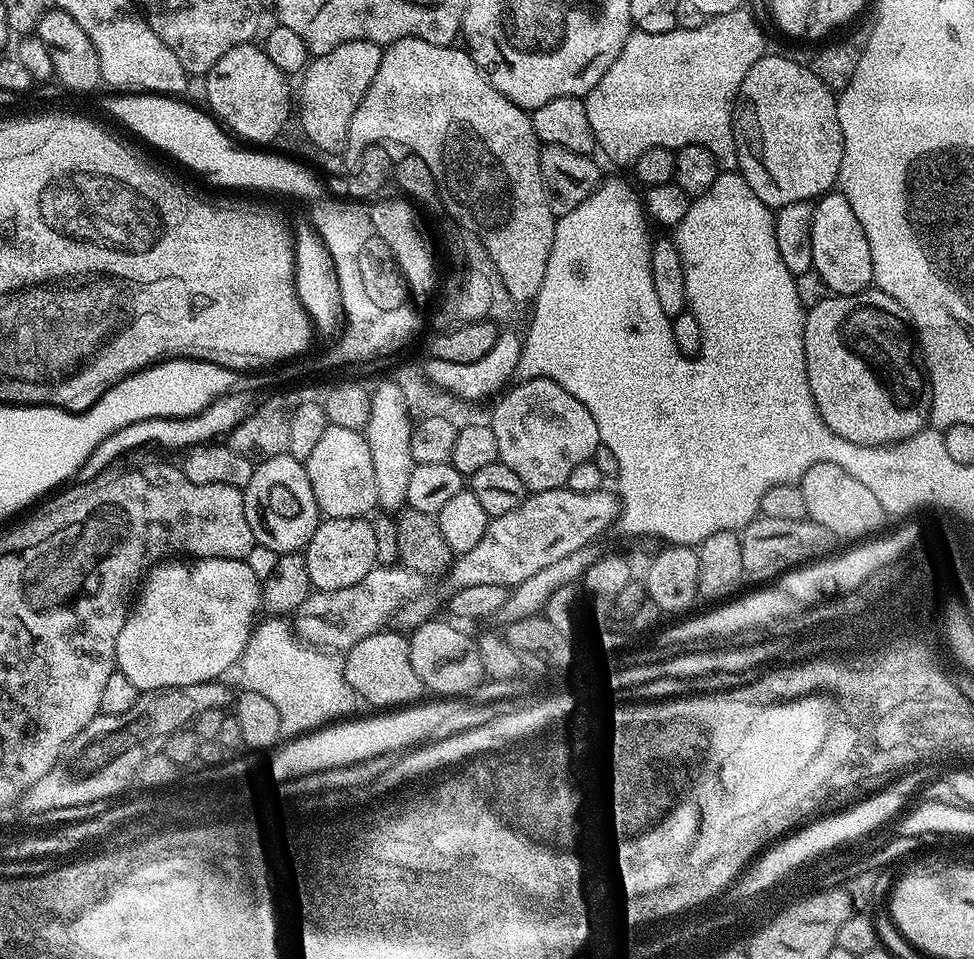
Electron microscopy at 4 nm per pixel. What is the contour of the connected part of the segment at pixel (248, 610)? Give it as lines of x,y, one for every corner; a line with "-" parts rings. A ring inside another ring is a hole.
193,559
191,562
161,562
151,569
145,575
142,581
142,587
131,605
128,617
124,619
122,634
118,634
116,643
116,666
118,671
126,674
130,682
141,692
152,692
156,688
173,688
174,686
194,686
195,684
204,684
207,680
219,681
220,676
228,667
235,665
240,656
244,653
244,647
250,637
252,630
257,623
256,611
261,611
260,589
262,582
255,576
253,570
247,565
246,560
202,560

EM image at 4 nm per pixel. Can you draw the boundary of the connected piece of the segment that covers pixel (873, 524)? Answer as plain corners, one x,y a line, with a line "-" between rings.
829,460
818,466
810,466
810,470
806,470
806,474
800,477
798,487
806,502
807,519
823,526
837,541
856,542
861,538
871,537
879,533
876,531
886,521
882,502
878,502
878,498
874,498
874,494
870,494
870,490
866,490
866,486
858,482
858,478
850,478
850,474
842,470
842,466
834,466

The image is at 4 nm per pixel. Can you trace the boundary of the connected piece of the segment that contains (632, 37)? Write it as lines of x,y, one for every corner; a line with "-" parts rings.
747,7
705,19
697,28
678,26
666,34
650,34
633,30
622,46
622,54
614,58
614,66
602,74
598,86
583,97
590,130
594,130
596,148
604,151
616,164
635,165
646,150
654,146
678,149
688,144
706,146
714,154
721,169
736,168
736,143
732,129
732,110
742,78
750,74
750,66
766,54
764,32
760,24
748,13

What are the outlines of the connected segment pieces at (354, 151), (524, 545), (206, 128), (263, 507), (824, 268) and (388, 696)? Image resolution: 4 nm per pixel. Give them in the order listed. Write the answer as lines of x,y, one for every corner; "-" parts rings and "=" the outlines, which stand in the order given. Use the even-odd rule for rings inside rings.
407,36
401,40
395,40
394,43
387,45
381,51
378,72
374,74
374,82
370,82
358,110
354,110
354,118
350,118
348,145
342,153
342,161
344,160
344,164
350,168
349,170
356,170
360,167
361,153
364,153
372,145
387,142
386,140
393,140
394,143
401,144
404,147
402,149
422,158
422,161
429,166
430,173
433,174
436,183
441,183
444,188
448,188
448,192
452,192
452,196
456,196
456,200
460,200
460,208
468,208
468,212
472,212
472,216
476,216
476,220
480,220
480,228
484,228
484,232
488,232
488,247
486,248
492,248
496,263
500,264
500,270
504,272
509,297
513,301
535,301
546,274
546,266
550,258
550,246
554,242
554,230
558,218
552,213
552,201
547,188
544,187
544,179
540,169
540,149
542,145
536,136
531,115
525,109
519,108
514,102
510,102
494,85
490,84
487,76
480,71
479,66
463,47
449,46
443,48
442,46
434,46
430,42
422,42
422,38
417,36
=
566,486
554,490
540,491
527,495
513,510
508,510
500,516
493,516
481,540
468,552
461,553
452,563
448,572
452,584
460,589
469,586
502,585
507,588
515,587
526,578
533,577
543,566
550,566
561,558
566,558
582,546
593,543
606,528
619,519
622,511
619,495
603,488
590,491
587,494
575,494
=
120,92
110,95
102,102
108,113
150,145
170,154
192,171
204,174
216,186
252,188
294,198
318,198
322,194
324,186
308,165
268,152
272,150
240,148
244,146
237,143
215,117
193,103
161,93
=
287,454
259,461
253,467
250,482
242,491
246,522
250,522
257,544
269,547
277,554
300,552
307,548
322,513
316,505
308,469
301,461
=
839,190
826,192
815,201
812,245
812,267
818,274
822,274
822,282
826,282
829,293
849,296
869,291
874,274
870,242
866,242
866,230
862,230
862,222
858,222
853,207
850,206
850,202
846,202
=
381,630
370,634
370,638
362,638
343,657
344,677
356,692
361,701
373,704
376,710
396,710
401,706
411,705
421,699
420,692
425,686
414,674
414,666
410,662
409,637
399,636
396,632

